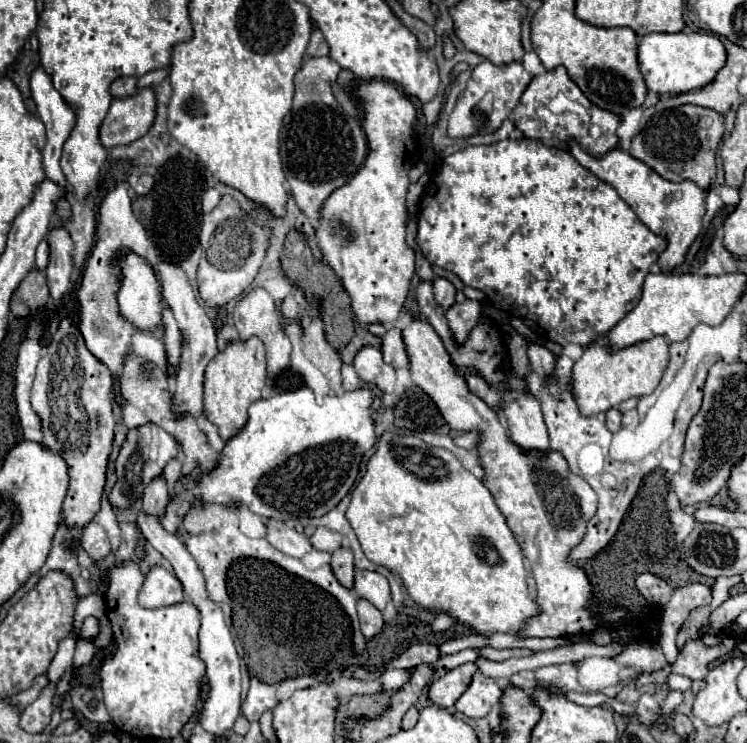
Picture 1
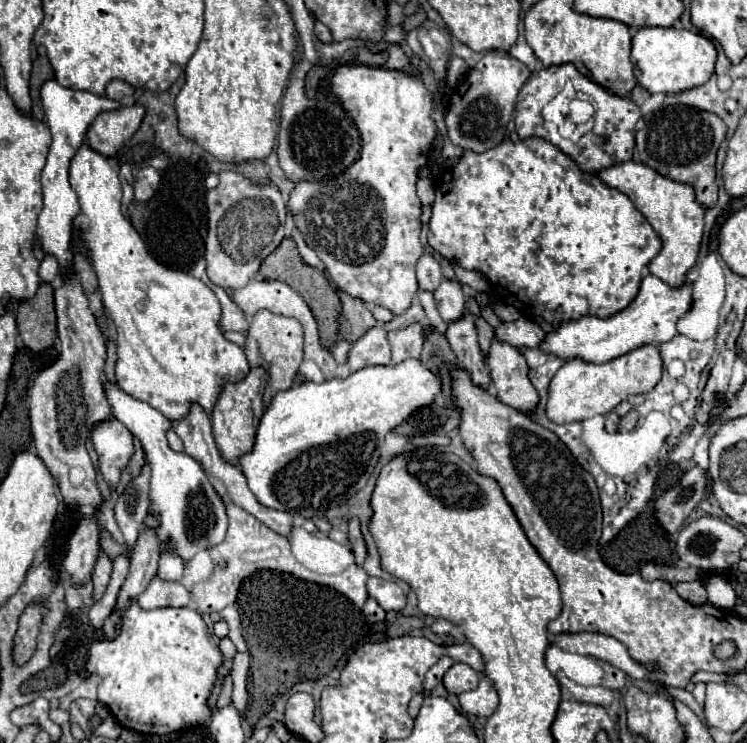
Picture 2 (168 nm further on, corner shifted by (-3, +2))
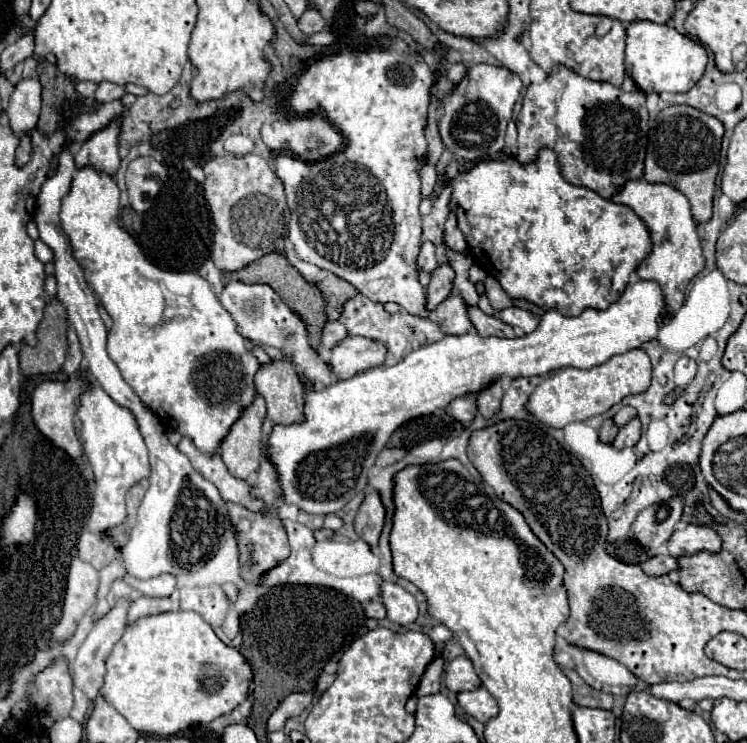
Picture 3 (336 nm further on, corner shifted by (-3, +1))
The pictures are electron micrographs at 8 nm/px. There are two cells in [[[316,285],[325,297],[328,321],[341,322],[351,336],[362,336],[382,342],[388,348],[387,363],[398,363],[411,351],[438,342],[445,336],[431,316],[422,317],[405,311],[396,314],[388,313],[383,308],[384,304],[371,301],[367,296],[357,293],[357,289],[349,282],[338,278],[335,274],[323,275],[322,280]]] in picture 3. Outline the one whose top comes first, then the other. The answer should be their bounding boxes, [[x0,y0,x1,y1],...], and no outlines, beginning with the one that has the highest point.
[[316,274,357,321],[338,293,445,363]]

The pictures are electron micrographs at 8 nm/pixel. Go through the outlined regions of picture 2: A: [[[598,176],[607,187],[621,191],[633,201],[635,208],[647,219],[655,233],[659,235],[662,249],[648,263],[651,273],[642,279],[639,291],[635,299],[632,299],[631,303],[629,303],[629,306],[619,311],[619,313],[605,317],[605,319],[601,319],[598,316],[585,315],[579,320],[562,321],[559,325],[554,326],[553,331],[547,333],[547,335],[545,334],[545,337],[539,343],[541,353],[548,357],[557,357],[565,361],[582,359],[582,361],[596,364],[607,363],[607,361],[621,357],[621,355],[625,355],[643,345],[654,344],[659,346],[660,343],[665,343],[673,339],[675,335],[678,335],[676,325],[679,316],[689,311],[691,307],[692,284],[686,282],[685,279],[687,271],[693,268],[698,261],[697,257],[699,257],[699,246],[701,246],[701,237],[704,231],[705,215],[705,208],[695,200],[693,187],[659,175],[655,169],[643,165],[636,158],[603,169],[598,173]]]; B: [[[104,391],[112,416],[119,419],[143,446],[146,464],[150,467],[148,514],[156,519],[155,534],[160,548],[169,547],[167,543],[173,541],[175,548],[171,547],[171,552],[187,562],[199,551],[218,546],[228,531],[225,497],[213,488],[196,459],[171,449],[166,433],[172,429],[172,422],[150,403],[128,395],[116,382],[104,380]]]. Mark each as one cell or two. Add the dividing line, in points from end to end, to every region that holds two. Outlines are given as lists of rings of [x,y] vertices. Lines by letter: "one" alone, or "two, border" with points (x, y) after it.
A: two, border (650, 274), (658, 276), (671, 286), (677, 287), (686, 282)
B: one

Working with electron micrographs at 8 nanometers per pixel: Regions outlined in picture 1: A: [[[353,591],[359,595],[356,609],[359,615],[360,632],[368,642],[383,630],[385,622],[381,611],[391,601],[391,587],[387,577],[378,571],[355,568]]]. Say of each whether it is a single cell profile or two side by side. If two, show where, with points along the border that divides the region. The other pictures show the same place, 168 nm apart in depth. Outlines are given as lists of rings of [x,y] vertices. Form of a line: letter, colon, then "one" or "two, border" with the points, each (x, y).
A: two, border (359, 598), (365, 598), (380, 612)

